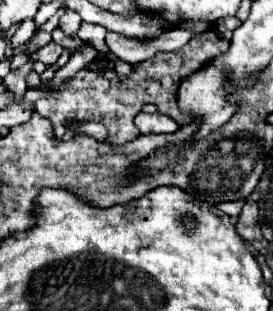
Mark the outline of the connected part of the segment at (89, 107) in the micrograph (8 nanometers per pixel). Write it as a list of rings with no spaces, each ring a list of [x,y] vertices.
[[[209,30],[209,32],[203,32],[201,36],[193,36],[183,48],[175,52],[161,52],[161,56],[155,56],[153,60],[135,64],[133,74],[123,76],[123,78],[115,72],[115,62],[107,64],[107,72],[103,76],[81,70],[77,72],[73,80],[69,80],[69,84],[65,84],[65,88],[61,88],[57,96],[49,96],[37,102],[35,110],[41,116],[49,118],[53,126],[61,126],[65,120],[73,120],[73,118],[85,120],[85,122],[99,122],[107,128],[105,142],[111,146],[123,146],[129,140],[137,138],[137,130],[131,128],[133,116],[147,102],[157,104],[161,114],[167,114],[169,118],[177,120],[181,112],[177,112],[175,98],[177,98],[177,88],[179,88],[181,78],[197,72],[197,68],[201,68],[205,60],[211,60],[213,56],[225,52],[227,46],[229,42],[225,38],[221,38],[215,30]]]

